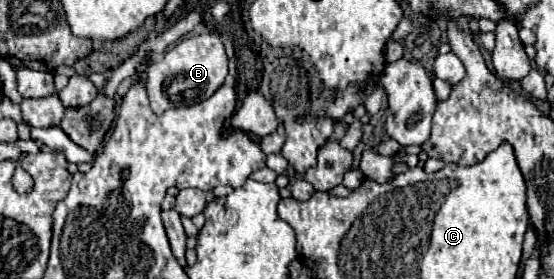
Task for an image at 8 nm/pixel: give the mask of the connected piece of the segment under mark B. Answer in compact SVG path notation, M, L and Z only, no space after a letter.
M202 34L184 38L172 50L168 50L160 60L152 62L148 68L148 96L154 114L162 114L168 108L194 106L208 100L226 80L228 58L224 44L218 34Z

